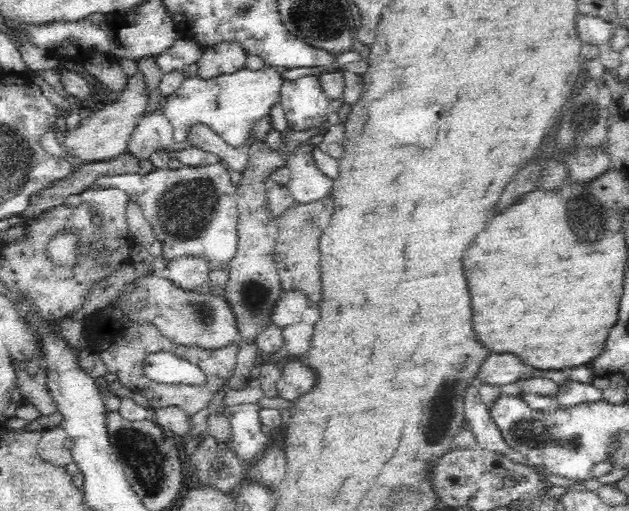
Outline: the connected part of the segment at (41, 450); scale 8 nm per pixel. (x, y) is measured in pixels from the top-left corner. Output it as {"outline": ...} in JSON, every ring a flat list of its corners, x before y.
{"outline":[[63,426,41,432,37,441,38,455,54,465,67,465,73,461,69,435]]}

